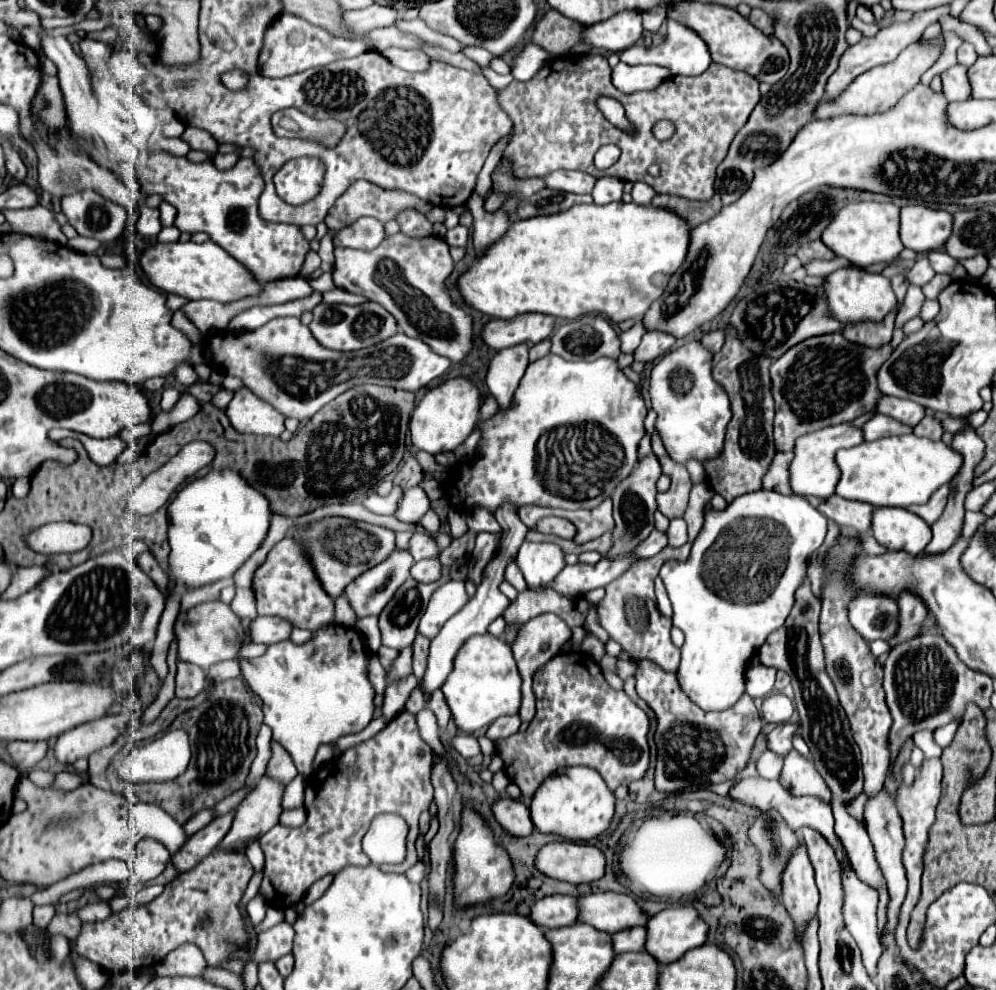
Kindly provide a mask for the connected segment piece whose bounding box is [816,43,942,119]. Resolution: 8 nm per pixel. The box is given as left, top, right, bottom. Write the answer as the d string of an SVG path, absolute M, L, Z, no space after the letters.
M912 43L908 45L894 61L884 63L880 67L874 67L872 71L866 71L856 79L836 103L828 103L826 99L820 101L820 107L816 109L818 119L826 119L832 115L842 115L842 113L876 113L876 111L888 111L888 107L894 107L898 99L908 93L938 59L940 55L940 45L922 45L922 43Z

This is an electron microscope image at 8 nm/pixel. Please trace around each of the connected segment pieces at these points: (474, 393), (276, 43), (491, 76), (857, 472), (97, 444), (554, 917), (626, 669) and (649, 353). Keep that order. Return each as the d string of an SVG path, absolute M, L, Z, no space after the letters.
M464 377L448 379L442 385L430 389L424 395L424 399L416 405L410 419L412 445L430 455L454 451L468 439L468 435L476 427L478 413L480 413L480 391Z
M284 13L280 19L276 19L276 23L272 23L272 27L268 29L268 35L264 37L264 51L260 55L260 71L266 77L286 77L292 73L306 71L310 67L322 67L332 61L356 57L364 51L366 47L362 41L348 41L348 39L334 37L328 31L316 25L310 25L308 21L296 15Z
M484 67L484 77L486 77L486 79L490 81L490 85L492 85L494 89L498 89L498 91L506 89L506 87L514 81L512 75L498 75L498 73L490 71L490 67Z
M900 435L900 437L888 437L872 443L860 443L860 447L844 449L838 451L836 455L840 463L840 483L836 487L836 495L844 499L854 499L854 501L868 501L874 507L910 507L914 503L928 503L932 493L942 487L944 483L950 483L956 473L960 471L964 459L958 451L954 451L950 445L944 441L932 441L928 437L916 437L912 435Z
M52 429L48 435L50 435L54 441L66 439L66 437L78 439L78 441L84 445L84 449L88 451L90 459L92 459L96 465L112 465L112 463L116 463L116 459L120 457L120 453L128 447L128 443L126 443L124 439L120 439L120 437L94 439L94 437L88 437L88 435L70 431L70 429Z
M570 895L542 897L532 905L530 917L544 929L574 925L578 921L578 899Z
M618 661L616 663L616 669L618 669L618 677L622 679L622 681L626 681L628 677L632 677L634 675L634 671L636 671L636 667L634 667L634 661Z
M658 331L656 333L646 333L642 337L640 347L634 351L634 359L642 361L642 363L656 361L666 351L670 351L674 345L676 345L676 339L672 339L672 335L660 335Z

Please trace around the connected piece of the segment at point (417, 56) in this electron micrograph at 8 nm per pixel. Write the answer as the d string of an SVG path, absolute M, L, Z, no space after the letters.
M390 47L382 53L390 63L394 63L396 67L400 69L406 69L406 71L414 71L414 73L420 73L420 71L428 71L430 69L430 57L420 51L420 49L400 49L400 47Z

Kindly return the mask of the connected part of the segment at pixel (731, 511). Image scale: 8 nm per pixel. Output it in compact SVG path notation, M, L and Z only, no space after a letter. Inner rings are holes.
M754 491L754 493L748 493L748 495L740 495L736 501L732 501L724 511L708 511L706 513L706 519L704 519L704 527L702 531L698 533L698 537L694 539L692 543L692 551L690 551L690 557L680 563L680 561L668 561L664 563L662 571L660 571L660 577L666 585L666 591L668 591L668 597L672 601L672 609L674 609L674 615L672 615L672 621L676 627L680 627L686 635L686 641L682 645L682 661L680 661L680 667L678 667L678 675L680 675L680 685L684 687L684 691L688 693L688 697L704 707L704 711L722 711L722 709L728 709L732 707L732 703L736 703L740 699L740 695L744 693L744 671L746 671L746 663L748 659L752 659L752 655L756 653L756 647L760 647L760 643L764 643L764 639L778 627L784 625L786 617L788 617L788 611L792 609L792 599L794 599L794 591L796 587L800 587L800 583L804 581L804 575L806 575L806 561L808 561L808 555L814 553L822 541L826 537L826 517L814 509L806 499L802 499L800 495L780 495L776 491ZM730 599L758 599L758 603L732 603Z

